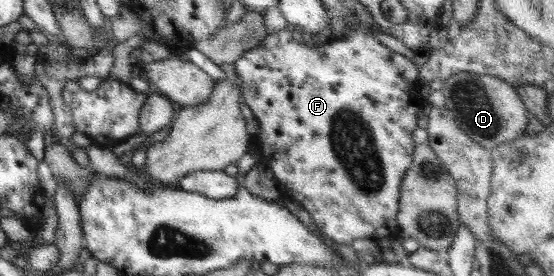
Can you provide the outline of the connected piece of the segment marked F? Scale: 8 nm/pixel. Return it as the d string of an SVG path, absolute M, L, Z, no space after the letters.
M346 16L349 31L341 38L334 38L324 46L309 47L308 44L299 43L292 36L292 32L286 27L274 34L267 36L254 49L249 49L244 55L235 61L235 73L239 79L241 94L246 105L260 123L260 133L257 134L260 141L258 150L261 161L269 165L273 176L283 192L284 198L298 201L310 214L316 227L320 229L321 237L334 246L346 248L354 240L368 238L380 240L383 237L392 238L392 234L399 232L397 216L400 201L400 186L406 171L413 162L415 143L412 140L412 131L417 128L420 120L421 107L423 106L422 95L419 93L419 69L412 60L402 56L390 48L384 46L375 35L377 28L366 22L360 22L354 16Z

